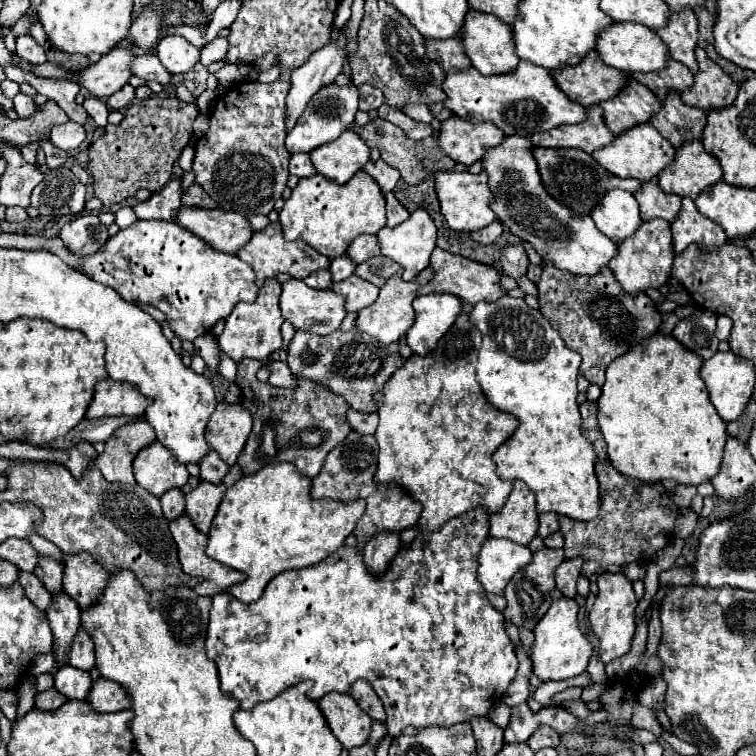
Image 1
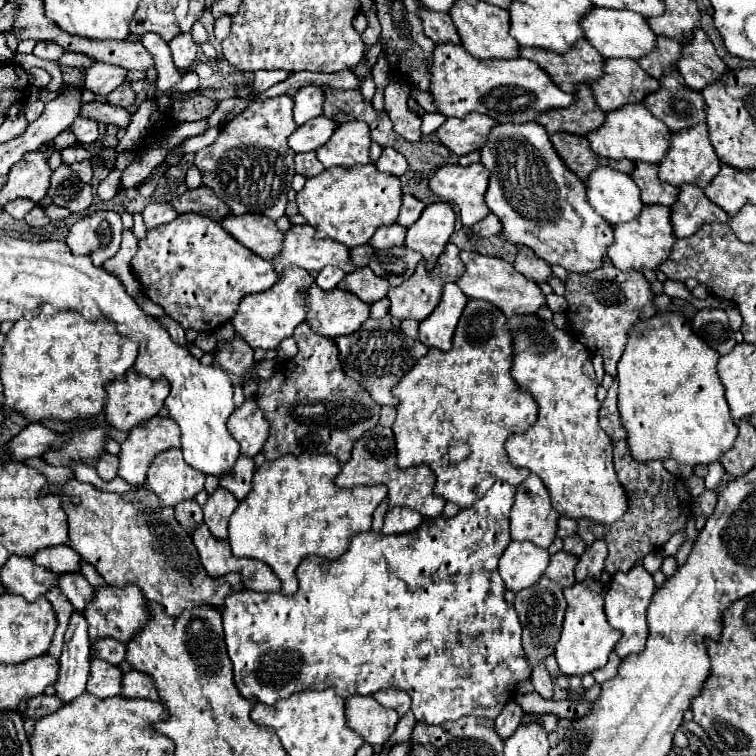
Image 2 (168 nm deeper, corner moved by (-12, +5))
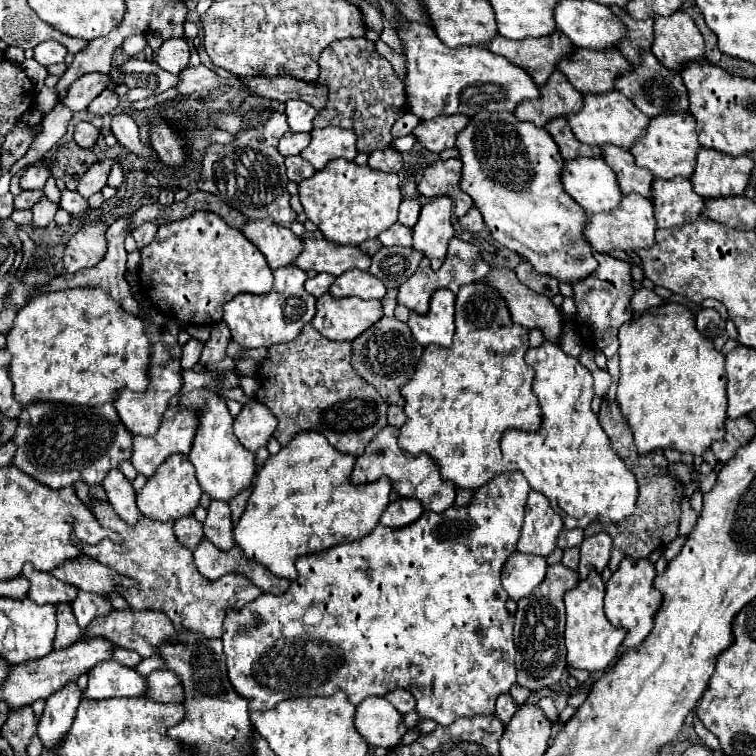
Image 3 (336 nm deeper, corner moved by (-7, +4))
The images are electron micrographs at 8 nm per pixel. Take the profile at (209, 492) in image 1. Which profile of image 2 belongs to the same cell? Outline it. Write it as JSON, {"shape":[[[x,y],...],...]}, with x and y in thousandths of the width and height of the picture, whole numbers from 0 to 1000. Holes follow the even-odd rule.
{"shape":[[[288,646],[275,659],[275,664],[270,667],[270,690],[280,704],[280,709],[291,714],[302,712],[302,688],[312,672],[315,672],[315,661],[310,659],[310,653],[304,653],[296,646]]]}

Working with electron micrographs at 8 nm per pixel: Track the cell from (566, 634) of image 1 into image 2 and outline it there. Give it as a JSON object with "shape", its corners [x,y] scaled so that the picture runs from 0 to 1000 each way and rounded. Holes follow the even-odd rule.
{"shape":[[[778,765],[772,770],[762,770],[759,775],[746,780],[751,804],[749,804],[749,815],[746,815],[743,841],[735,852],[735,873],[738,873],[741,886],[749,894],[772,894],[778,889],[796,884],[804,876],[804,868],[812,860],[815,849],[823,844],[823,836],[812,833],[802,823],[799,788],[796,788],[796,780],[802,775],[804,772],[796,772],[794,767]]]}

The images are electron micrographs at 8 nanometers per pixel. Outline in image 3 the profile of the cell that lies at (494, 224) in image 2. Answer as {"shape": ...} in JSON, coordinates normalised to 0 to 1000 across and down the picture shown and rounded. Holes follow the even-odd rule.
{"shape":[[[623,274],[623,279],[620,279],[618,284],[612,284],[612,287],[607,290],[607,295],[610,295],[612,303],[618,303],[618,306],[623,306],[623,308],[634,308],[634,306],[642,303],[639,287],[636,287],[636,282],[634,282],[631,274]]]}

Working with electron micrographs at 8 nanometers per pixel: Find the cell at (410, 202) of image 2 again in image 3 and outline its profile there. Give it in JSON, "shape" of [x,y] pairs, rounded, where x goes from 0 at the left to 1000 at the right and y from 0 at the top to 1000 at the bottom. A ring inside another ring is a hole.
{"shape":[[[533,263],[528,274],[528,295],[533,295],[536,300],[546,300],[546,295],[554,287],[554,279],[557,279],[557,271],[549,263]]]}

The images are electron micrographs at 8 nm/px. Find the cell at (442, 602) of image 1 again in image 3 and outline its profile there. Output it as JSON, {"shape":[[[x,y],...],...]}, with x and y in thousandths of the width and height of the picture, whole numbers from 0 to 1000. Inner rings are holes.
{"shape":[[[689,623],[655,631],[649,639],[639,642],[628,649],[623,665],[618,671],[594,671],[591,676],[573,679],[562,676],[552,689],[533,700],[515,700],[499,694],[488,708],[443,721],[425,731],[401,734],[393,739],[396,763],[385,771],[382,782],[374,787],[348,784],[329,800],[319,806],[303,806],[295,824],[295,861],[300,869],[300,893],[308,903],[311,914],[329,927],[332,940],[353,940],[366,930],[385,922],[411,922],[411,919],[440,919],[443,914],[456,914],[467,933],[475,933],[483,922],[507,922],[517,911],[538,911],[552,927],[554,951],[573,951],[581,959],[597,959],[607,948],[628,948],[628,946],[652,946],[655,925],[663,917],[673,917],[681,903],[681,853],[679,853],[679,813],[668,806],[671,782],[663,774],[663,750],[671,737],[681,729],[681,718],[687,713],[687,702],[692,694],[692,671],[697,663],[697,652],[702,649],[694,628]]]}

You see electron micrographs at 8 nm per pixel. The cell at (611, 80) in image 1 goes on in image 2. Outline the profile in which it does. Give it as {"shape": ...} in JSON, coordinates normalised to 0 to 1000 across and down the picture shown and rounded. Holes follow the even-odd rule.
{"shape":[[[778,53],[767,56],[762,66],[751,66],[751,71],[720,71],[720,66],[688,66],[688,77],[698,77],[709,82],[720,95],[730,103],[730,108],[751,122],[762,122],[762,111],[791,106],[799,98],[799,77],[788,63],[780,61]]]}

